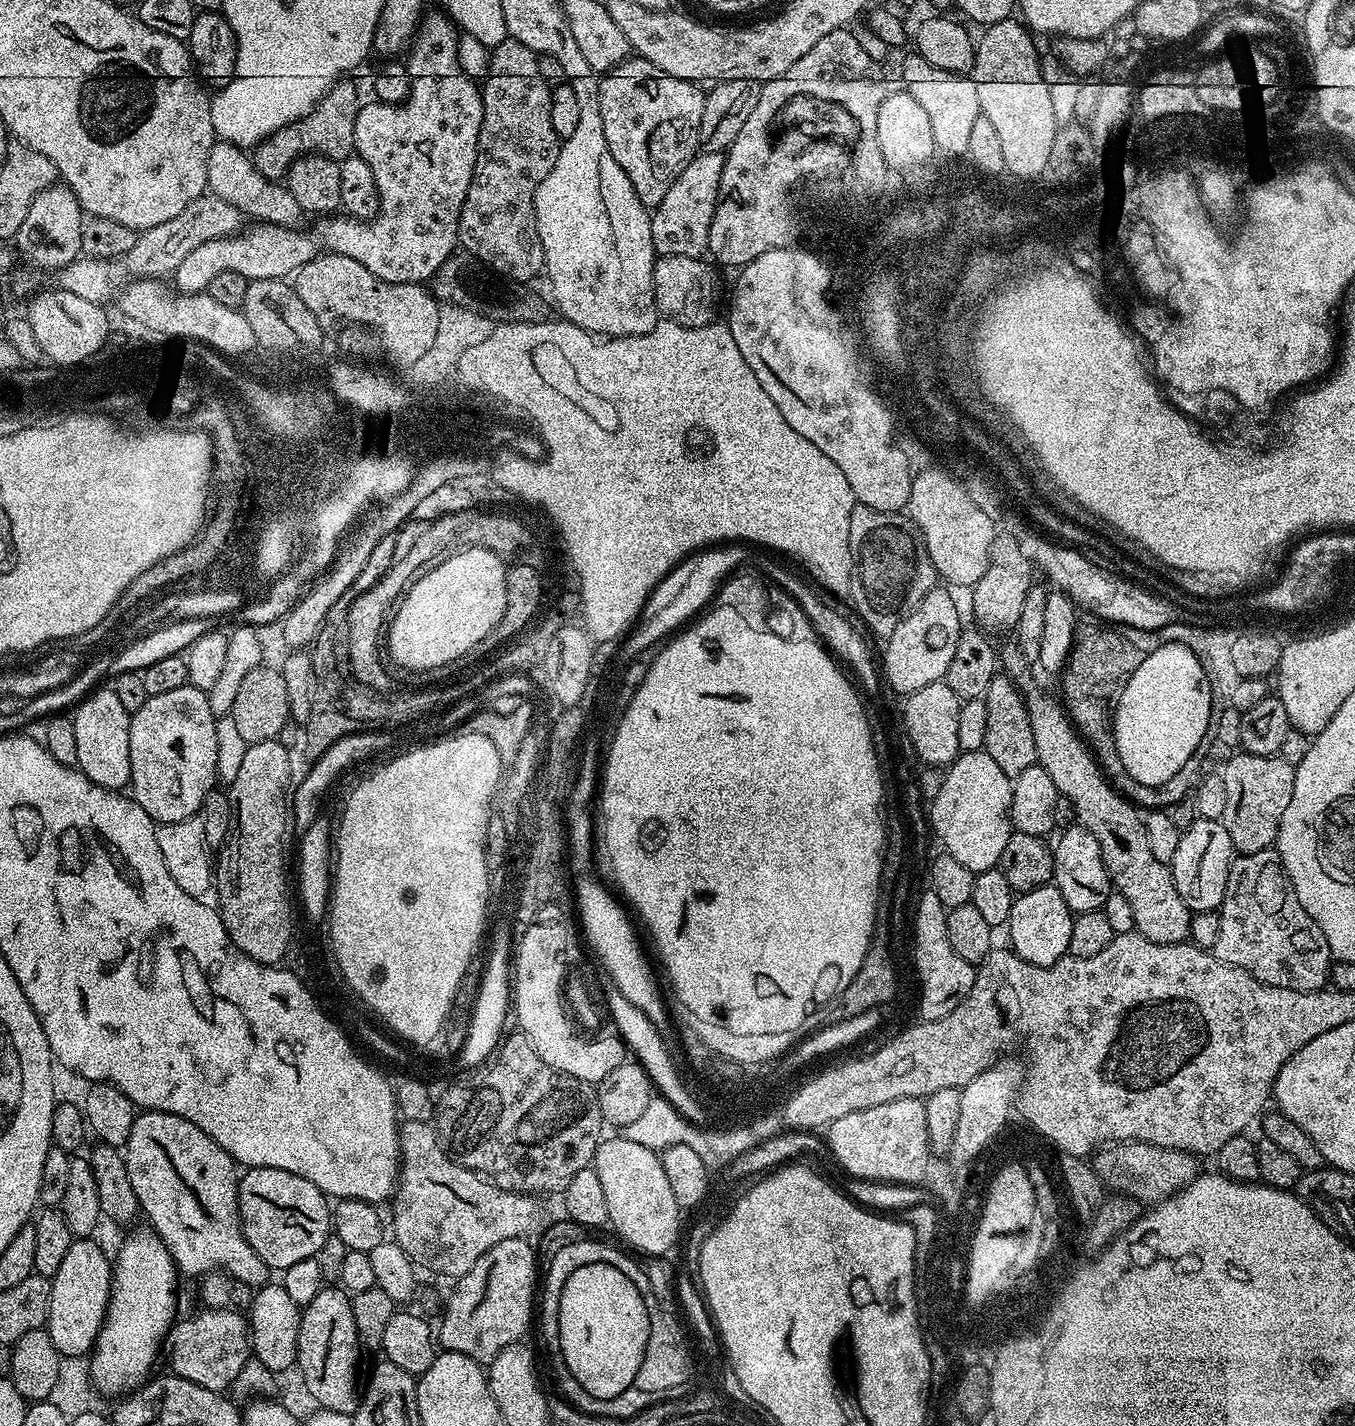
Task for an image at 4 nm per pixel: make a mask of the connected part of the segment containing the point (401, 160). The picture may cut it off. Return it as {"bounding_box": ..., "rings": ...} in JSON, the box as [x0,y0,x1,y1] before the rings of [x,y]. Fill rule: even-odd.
{"bounding_box":[174,11,484,292],"rings":[[[429,11],[415,32],[406,59],[410,90],[403,104],[365,103],[354,122],[355,155],[362,157],[370,166],[377,183],[380,208],[376,215],[368,220],[359,220],[347,214],[332,214],[317,219],[320,221],[313,228],[305,227],[303,230],[260,222],[252,226],[256,228],[245,227],[234,236],[202,242],[202,246],[190,250],[190,254],[178,262],[174,273],[177,292],[207,292],[212,279],[223,272],[242,274],[249,281],[288,278],[306,262],[326,252],[354,258],[354,262],[362,262],[370,274],[391,284],[424,284],[437,275],[442,264],[458,248],[462,202],[466,202],[466,190],[470,190],[470,178],[474,174],[484,113],[481,85],[477,81],[475,84],[460,69],[461,37],[458,29],[443,11],[440,12]]]}

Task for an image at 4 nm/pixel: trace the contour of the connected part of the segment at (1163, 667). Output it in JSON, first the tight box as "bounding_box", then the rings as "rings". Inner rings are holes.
{"bounding_box":[1111,644,1211,788],"rings":[[[1173,644],[1169,649],[1162,647],[1145,655],[1129,682],[1126,683],[1125,689],[1122,690],[1121,700],[1118,702],[1115,711],[1114,719],[1111,721],[1111,739],[1116,739],[1116,756],[1120,759],[1120,764],[1124,767],[1122,770],[1124,776],[1134,778],[1134,782],[1142,782],[1142,786],[1154,786],[1161,788],[1166,782],[1170,782],[1170,778],[1174,778],[1174,774],[1178,774],[1178,770],[1189,767],[1192,755],[1196,752],[1196,747],[1208,736],[1207,724],[1210,722],[1211,714],[1211,686],[1208,683],[1207,675],[1204,673],[1203,663],[1193,654],[1186,646]],[[1168,653],[1172,653],[1172,685],[1168,685]]]}

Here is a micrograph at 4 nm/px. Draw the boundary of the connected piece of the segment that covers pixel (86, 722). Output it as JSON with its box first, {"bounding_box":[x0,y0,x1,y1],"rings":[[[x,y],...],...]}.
{"bounding_box":[72,686,131,790],"rings":[[[100,686],[75,705],[72,725],[78,745],[78,767],[98,786],[113,790],[129,787],[131,715],[122,706],[111,687]]]}

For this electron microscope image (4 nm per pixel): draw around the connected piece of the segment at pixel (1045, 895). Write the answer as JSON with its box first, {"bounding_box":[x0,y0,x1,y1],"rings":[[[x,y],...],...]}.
{"bounding_box":[1006,882,1073,966],"rings":[[[1049,882],[1040,888],[1019,893],[1013,899],[1006,925],[1009,940],[1007,943],[1026,962],[1034,966],[1050,966],[1068,955],[1073,915],[1066,906],[1066,898],[1062,898],[1055,883]]]}

